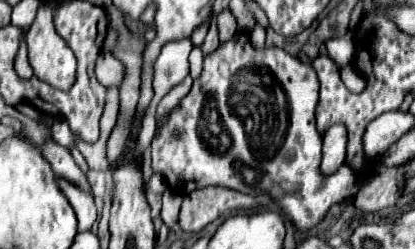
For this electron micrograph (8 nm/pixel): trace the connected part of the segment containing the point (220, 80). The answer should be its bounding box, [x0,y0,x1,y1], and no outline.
[151,33,359,229]

